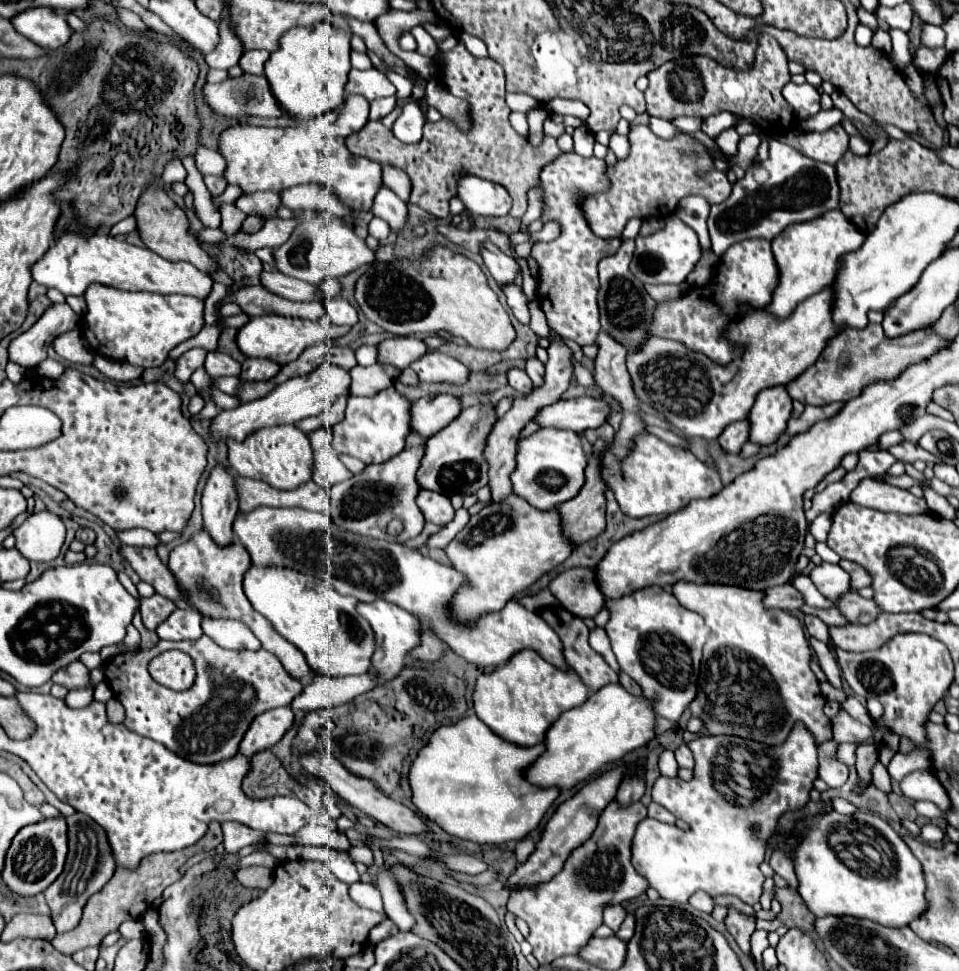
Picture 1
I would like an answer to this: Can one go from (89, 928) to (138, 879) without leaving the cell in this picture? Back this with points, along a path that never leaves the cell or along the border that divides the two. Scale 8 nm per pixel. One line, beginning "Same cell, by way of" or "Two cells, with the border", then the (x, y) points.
Same cell, by way of (114, 906)

